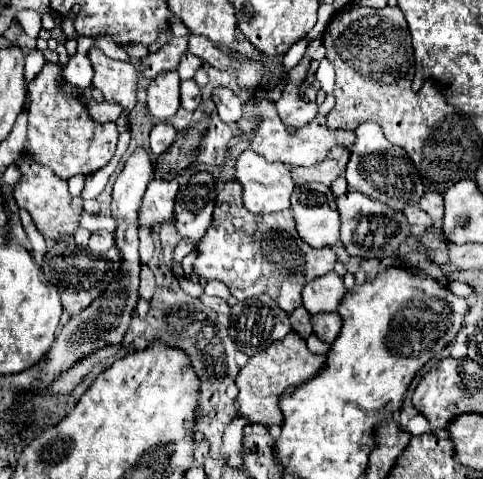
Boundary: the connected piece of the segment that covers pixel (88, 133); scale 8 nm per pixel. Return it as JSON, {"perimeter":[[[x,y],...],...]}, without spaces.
{"perimeter":[[[45,64],[43,70],[29,84],[29,134],[27,150],[39,162],[51,166],[59,178],[71,178],[77,174],[93,174],[103,168],[115,154],[117,128],[113,122],[95,124],[79,98],[67,98],[59,94],[57,82],[61,80],[61,68],[57,64]]]}

